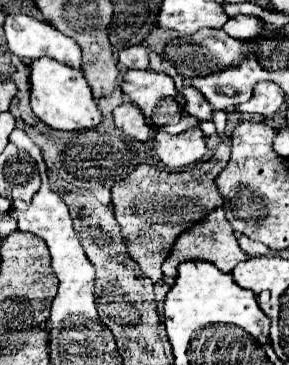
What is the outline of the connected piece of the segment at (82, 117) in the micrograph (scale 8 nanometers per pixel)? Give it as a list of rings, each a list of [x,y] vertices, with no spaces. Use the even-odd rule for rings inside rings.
[[[51,58],[31,62],[31,108],[47,126],[55,130],[87,130],[103,122],[101,110],[97,108],[83,72]]]

